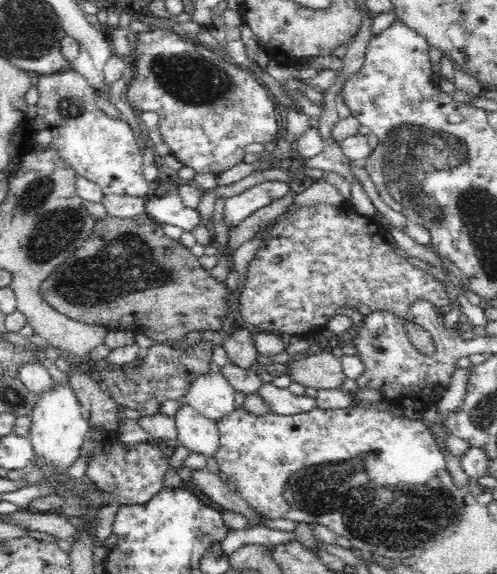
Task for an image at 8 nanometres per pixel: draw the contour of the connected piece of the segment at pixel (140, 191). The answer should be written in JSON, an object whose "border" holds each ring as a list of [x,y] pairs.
{"border":[[[74,70],[40,75],[37,77],[39,101],[36,104],[37,115],[43,117],[53,134],[53,146],[67,163],[74,167],[78,175],[95,183],[107,195],[127,195],[130,197],[148,197],[152,190],[143,174],[143,156],[137,146],[133,129],[127,121],[120,121],[103,113],[96,105],[94,89]]]}

